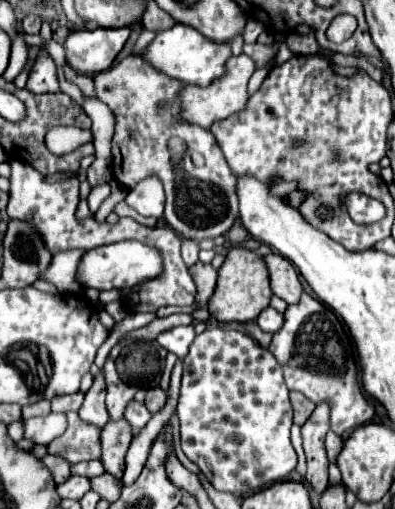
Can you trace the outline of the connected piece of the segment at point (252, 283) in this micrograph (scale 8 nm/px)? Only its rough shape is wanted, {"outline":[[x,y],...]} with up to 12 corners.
{"outline":[[231,248],[209,298],[219,322],[253,322],[269,306],[263,258]]}

